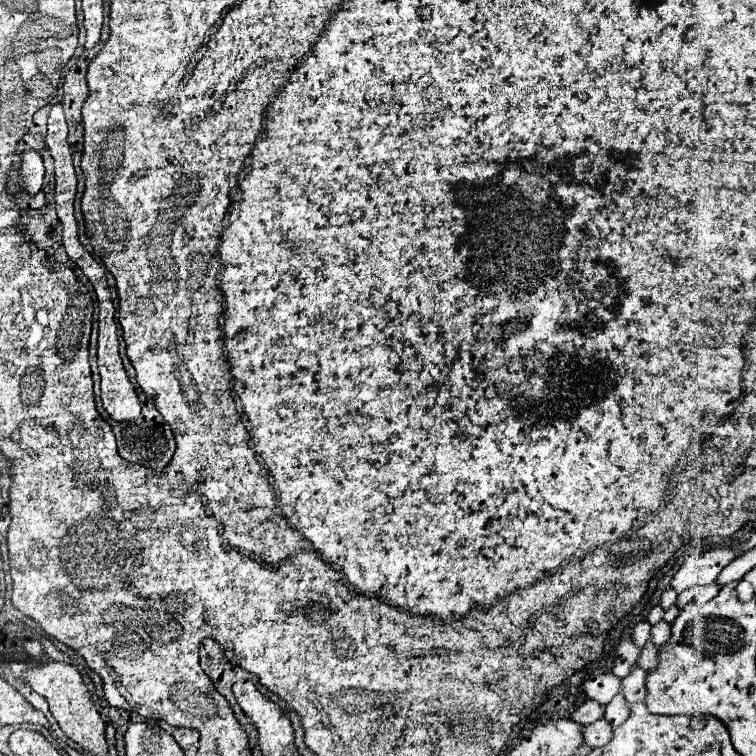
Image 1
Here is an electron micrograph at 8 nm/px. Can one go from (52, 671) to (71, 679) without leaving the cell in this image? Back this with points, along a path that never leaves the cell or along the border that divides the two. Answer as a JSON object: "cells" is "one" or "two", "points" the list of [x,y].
{"cells":"one","points":[[63,671]]}

